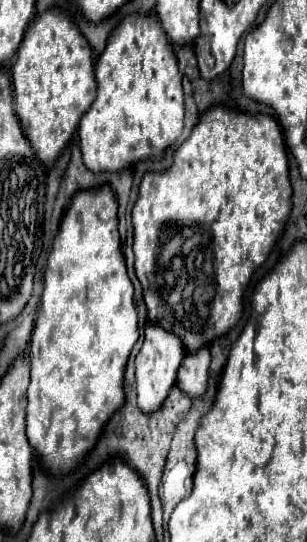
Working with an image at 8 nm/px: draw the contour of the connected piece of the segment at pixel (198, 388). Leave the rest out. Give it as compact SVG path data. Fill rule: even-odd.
M200 349L200 353L188 353L178 369L178 385L190 399L202 397L208 387L208 365L210 351Z

